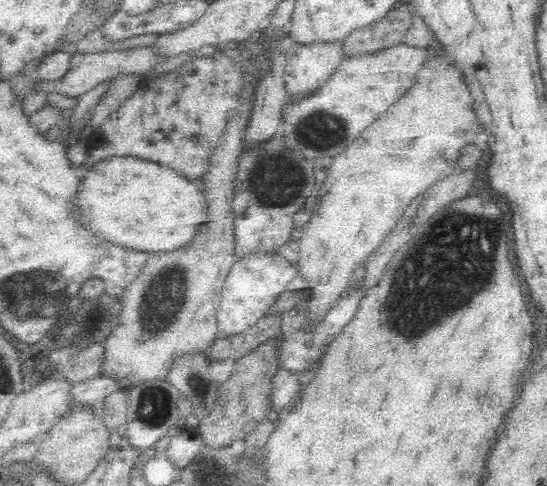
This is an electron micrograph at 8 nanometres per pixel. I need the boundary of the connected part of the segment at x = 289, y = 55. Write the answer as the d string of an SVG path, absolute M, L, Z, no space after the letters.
M291 39L284 51L284 80L288 96L304 94L321 87L327 77L337 69L345 55L345 40L300 42Z

